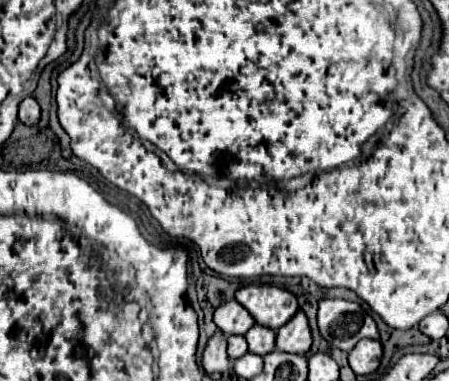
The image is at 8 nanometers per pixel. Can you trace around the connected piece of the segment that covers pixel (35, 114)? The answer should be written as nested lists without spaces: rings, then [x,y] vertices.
[[[25,97],[19,103],[19,121],[21,123],[35,125],[39,121],[39,115],[41,115],[41,109],[39,109],[39,105],[37,105],[37,101],[33,97]]]

